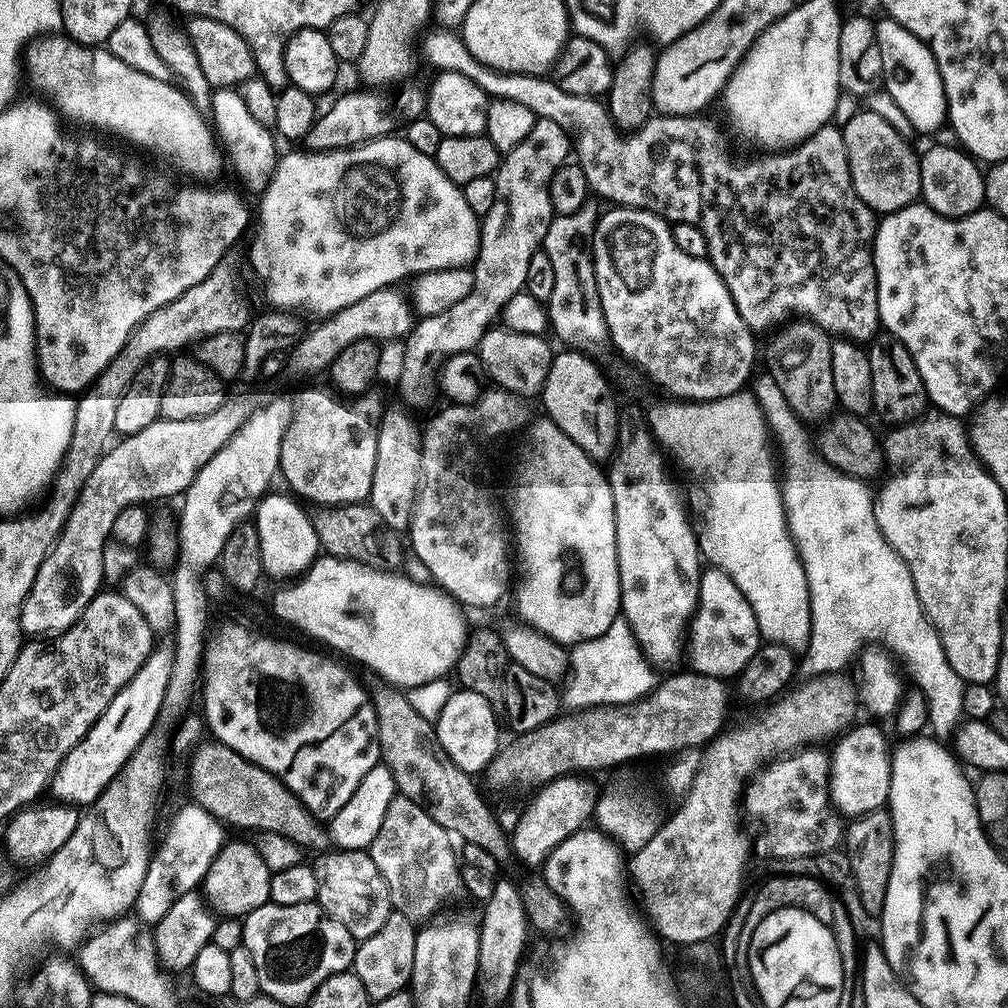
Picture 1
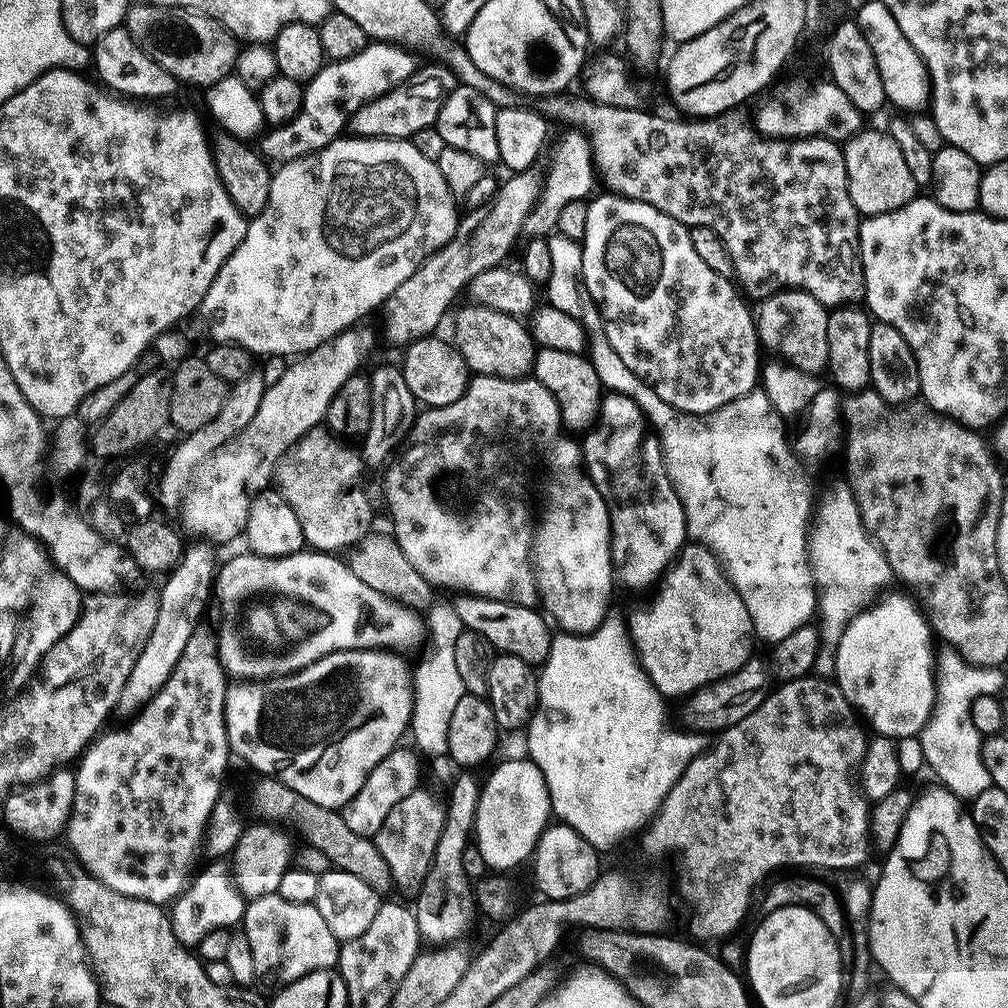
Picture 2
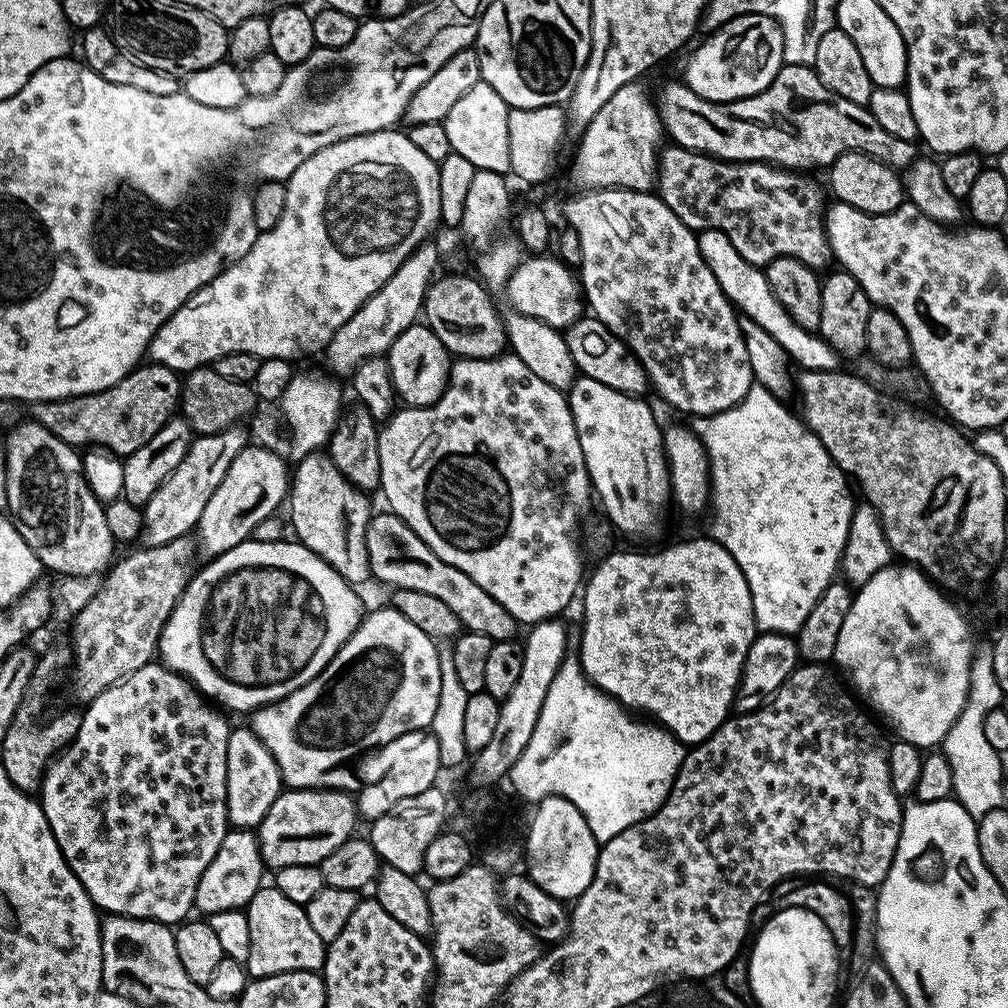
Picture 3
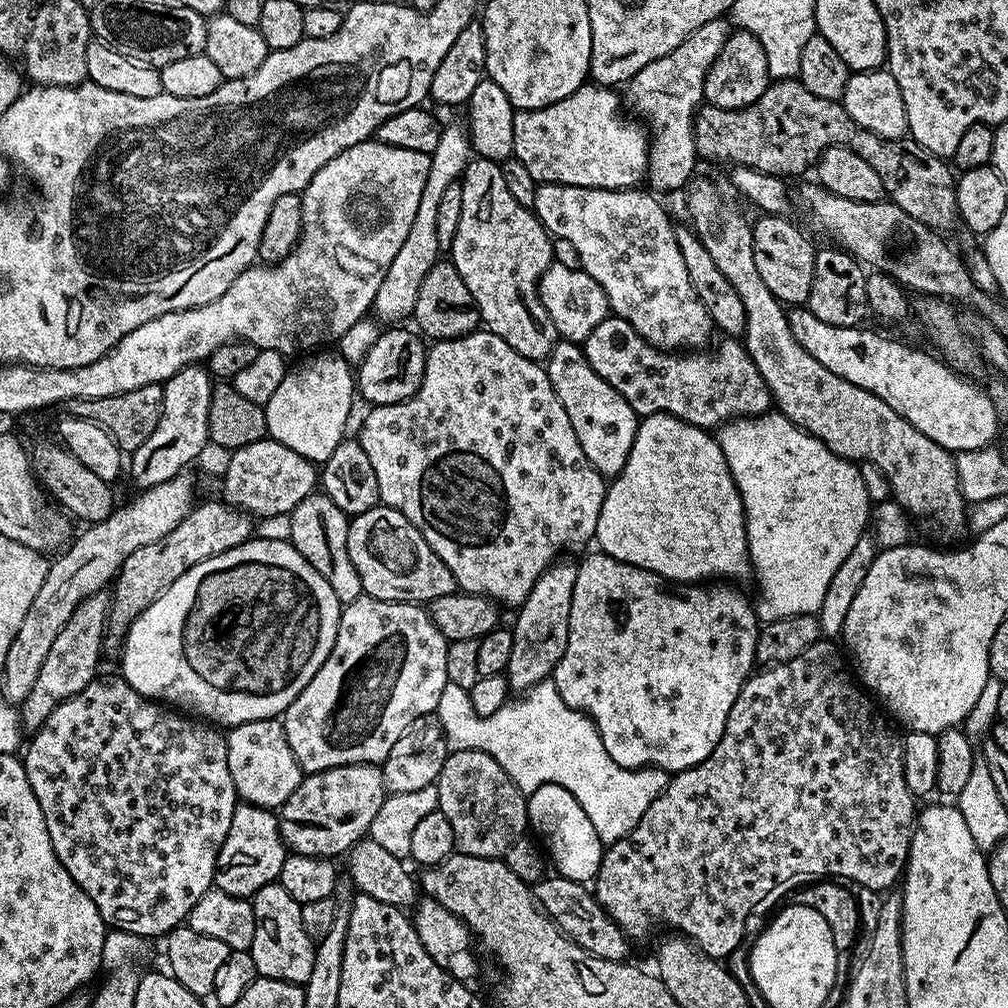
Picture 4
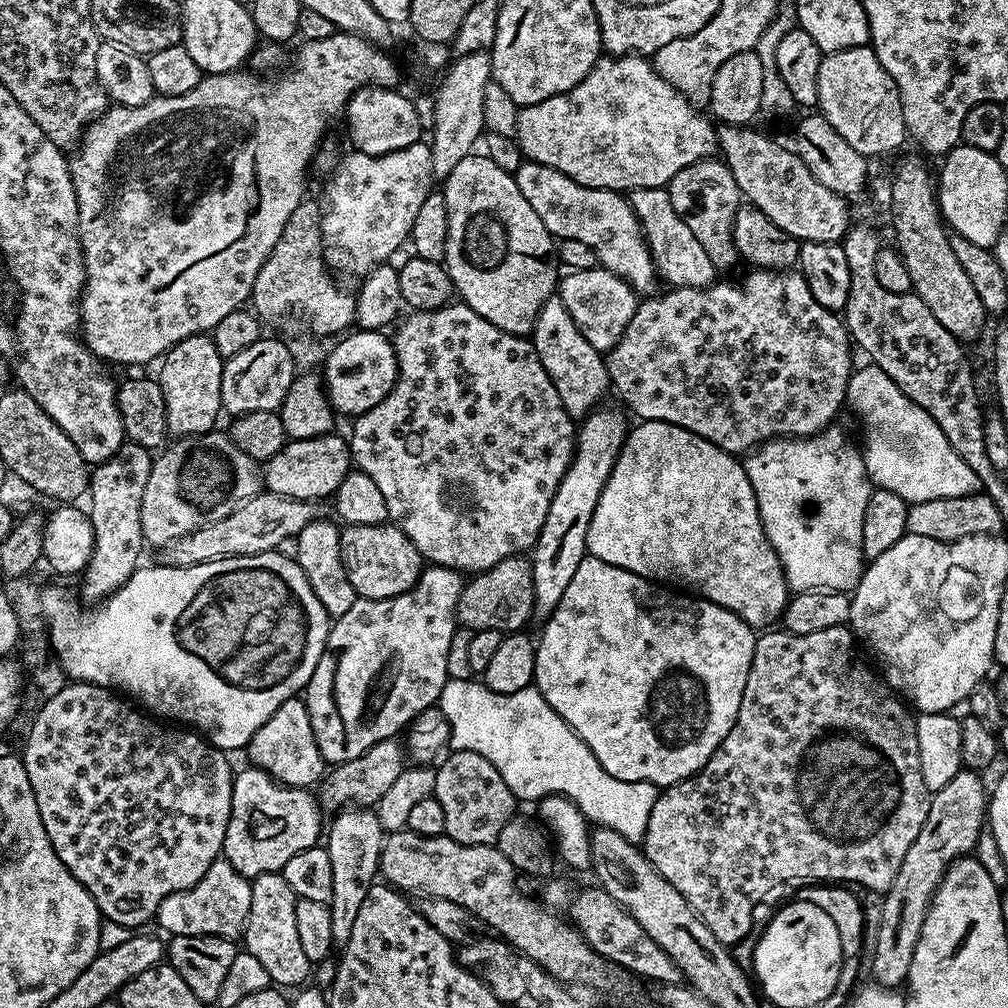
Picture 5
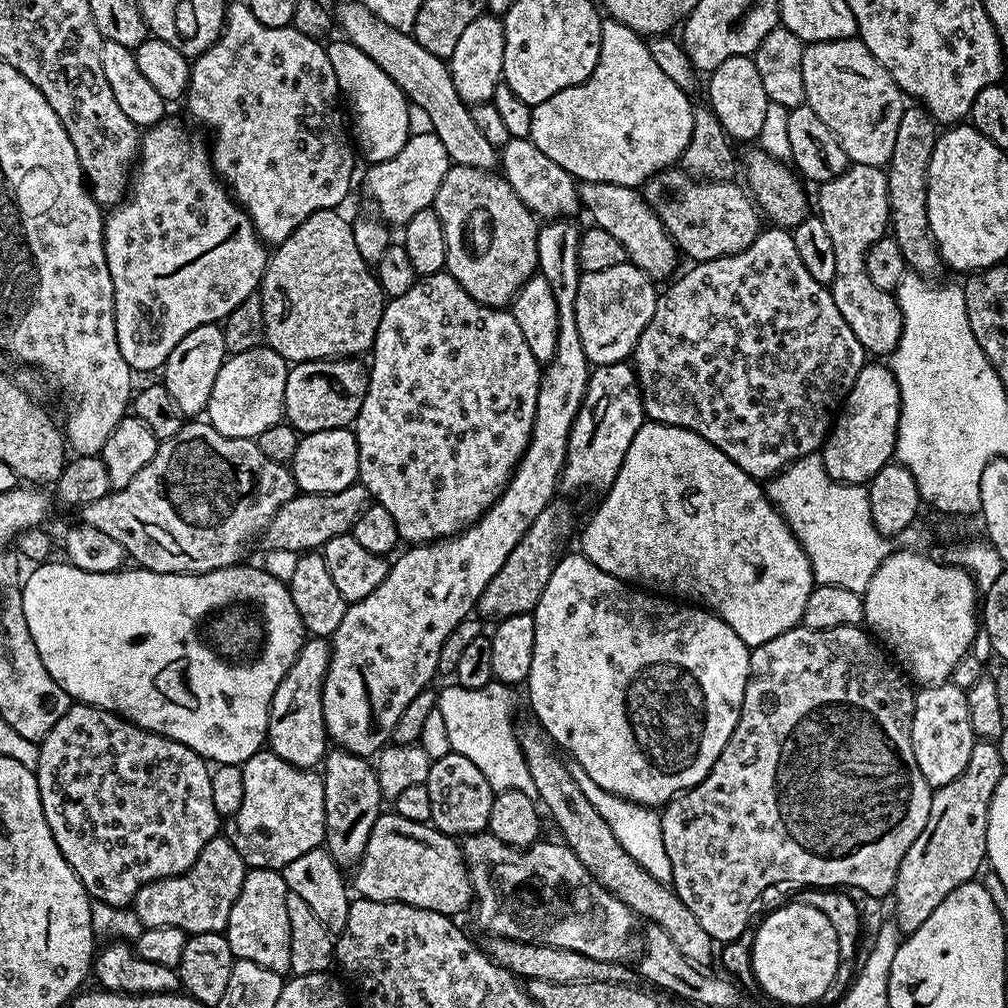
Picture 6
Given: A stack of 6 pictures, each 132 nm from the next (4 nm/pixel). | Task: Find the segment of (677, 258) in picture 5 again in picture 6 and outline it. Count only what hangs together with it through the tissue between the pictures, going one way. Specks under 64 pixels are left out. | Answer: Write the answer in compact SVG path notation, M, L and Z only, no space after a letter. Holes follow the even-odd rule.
M585 180L579 185L579 196L581 205L592 211L591 223L606 230L606 234L614 234L614 238L622 242L631 263L638 265L656 282L664 279L667 281L673 275L671 272L676 268L676 256L678 257L676 244L671 234L665 230L658 214L644 201L637 189Z

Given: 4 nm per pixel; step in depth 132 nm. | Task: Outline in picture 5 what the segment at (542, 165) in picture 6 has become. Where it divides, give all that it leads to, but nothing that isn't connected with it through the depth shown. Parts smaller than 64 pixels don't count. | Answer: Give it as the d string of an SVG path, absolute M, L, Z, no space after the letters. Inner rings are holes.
M526 160L514 173L526 202L534 208L543 225L557 239L577 239L595 250L597 263L629 282L638 294L648 294L658 284L658 273L652 260L640 220L631 203L613 189L582 186L552 167Z

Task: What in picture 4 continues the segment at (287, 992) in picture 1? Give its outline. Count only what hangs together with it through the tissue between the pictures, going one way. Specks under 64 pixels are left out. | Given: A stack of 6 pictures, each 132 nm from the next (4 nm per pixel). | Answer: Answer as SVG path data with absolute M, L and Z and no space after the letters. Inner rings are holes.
M278 882L262 886L255 896L251 897L254 910L254 942L250 949L254 958L257 973L266 979L284 980L303 986L310 978L310 970L314 970L314 954L316 944L306 934L306 926L302 926L302 910L300 903Z

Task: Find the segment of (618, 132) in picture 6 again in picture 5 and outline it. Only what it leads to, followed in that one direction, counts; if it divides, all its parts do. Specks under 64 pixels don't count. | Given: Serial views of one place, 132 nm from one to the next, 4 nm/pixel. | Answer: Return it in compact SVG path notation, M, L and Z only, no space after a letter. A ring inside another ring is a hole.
M604 54L577 88L537 104L523 105L514 139L529 161L561 171L582 186L613 190L662 188L678 170L717 151L713 121L700 112L683 92L663 80L645 57Z

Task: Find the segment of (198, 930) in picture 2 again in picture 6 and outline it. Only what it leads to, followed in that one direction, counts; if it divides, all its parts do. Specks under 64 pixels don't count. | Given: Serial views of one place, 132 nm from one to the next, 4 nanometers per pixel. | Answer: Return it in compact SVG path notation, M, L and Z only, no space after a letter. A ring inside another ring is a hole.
M261 750L243 764L240 772L242 804L227 821L226 835L249 869L282 870L294 858L323 845L324 778L319 771L299 768L271 750Z

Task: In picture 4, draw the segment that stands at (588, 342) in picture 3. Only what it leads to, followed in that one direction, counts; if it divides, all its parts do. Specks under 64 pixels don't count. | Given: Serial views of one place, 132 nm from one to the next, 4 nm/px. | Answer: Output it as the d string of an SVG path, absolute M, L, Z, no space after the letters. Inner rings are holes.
M609 314L598 326L589 330L587 336L583 337L582 347L584 359L596 371L598 378L606 378L606 382L610 382L610 386L614 386L614 390L618 390L618 394L622 394L622 398L630 402L637 417L643 418L665 412L699 428L716 430L730 420L746 416L763 416L774 404L772 394L762 374L758 374L758 366L754 366L748 349L739 339L724 338L722 340L713 356L708 353L708 350L661 351L644 340L630 322Z

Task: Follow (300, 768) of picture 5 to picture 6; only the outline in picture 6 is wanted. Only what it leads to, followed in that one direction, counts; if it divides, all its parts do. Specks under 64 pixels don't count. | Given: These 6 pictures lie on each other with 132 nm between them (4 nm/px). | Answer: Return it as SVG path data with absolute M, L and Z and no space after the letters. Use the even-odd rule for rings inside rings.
M311 637L300 648L298 658L282 678L272 696L268 716L267 745L276 756L299 768L315 769L328 752L321 692L328 673L331 645L325 637Z

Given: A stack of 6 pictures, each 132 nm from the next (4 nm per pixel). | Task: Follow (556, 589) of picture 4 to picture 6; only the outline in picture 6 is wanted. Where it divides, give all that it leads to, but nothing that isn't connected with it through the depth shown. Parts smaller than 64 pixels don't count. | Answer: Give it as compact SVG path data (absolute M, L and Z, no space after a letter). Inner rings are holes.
M631 363L598 364L589 371L588 385L568 435L568 449L559 487L568 492L603 493L612 485L634 434L646 422L636 369Z

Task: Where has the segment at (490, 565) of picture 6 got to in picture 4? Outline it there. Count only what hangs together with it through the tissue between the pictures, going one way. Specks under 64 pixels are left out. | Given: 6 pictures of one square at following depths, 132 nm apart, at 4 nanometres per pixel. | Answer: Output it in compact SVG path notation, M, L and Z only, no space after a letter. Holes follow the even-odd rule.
M361 594L354 602L343 605L336 641L326 658L326 662L322 662L318 674L314 674L314 678L310 678L310 682L302 690L302 694L298 694L298 698L294 698L294 702L290 702L290 706L282 714L286 742L289 743L290 750L293 751L294 758L297 759L302 772L304 774L321 772L322 770L330 770L347 764L383 765L384 761L397 751L396 743L403 738L404 731L415 720L420 720L423 716L431 717L435 713L438 698L442 698L442 690L448 684L448 675L446 674L446 650L448 646L449 641L444 639L444 636L438 630L438 626L434 626L427 607L421 606L419 603L379 600L373 596Z

